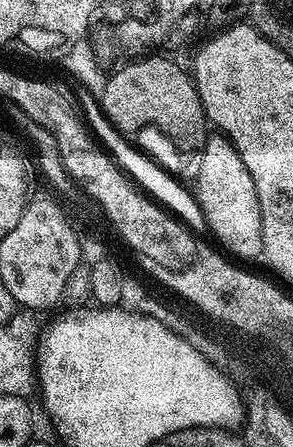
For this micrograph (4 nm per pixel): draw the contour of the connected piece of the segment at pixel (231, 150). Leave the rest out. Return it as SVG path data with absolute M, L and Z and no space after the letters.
M208 134L203 142L203 150L198 152L197 170L193 178L193 194L200 205L201 213L204 214L207 231L215 234L216 241L220 243L218 246L236 260L258 260L263 253L263 238L261 205L257 201L257 189L253 185L253 177L249 177L249 169L245 169L245 161L241 161L237 149L228 141L226 135Z

